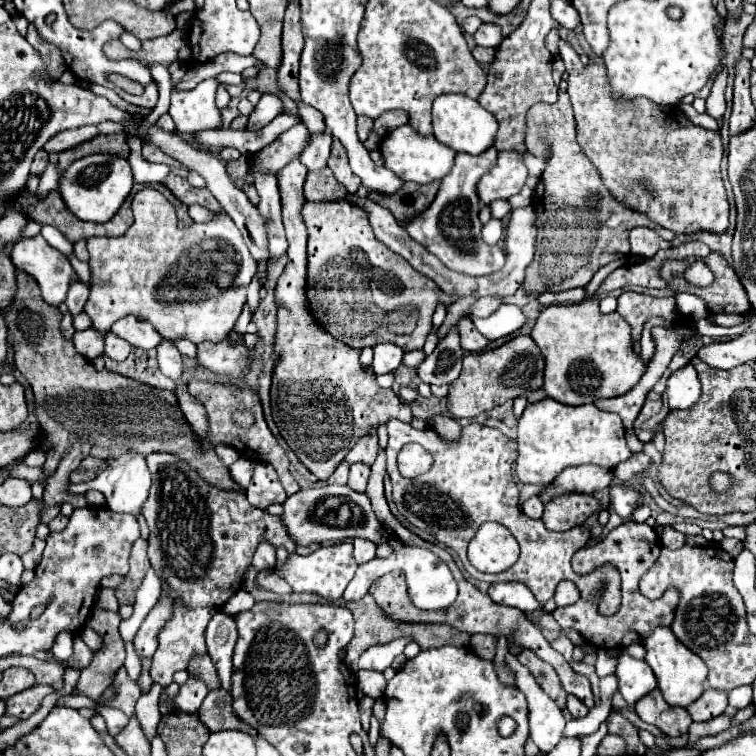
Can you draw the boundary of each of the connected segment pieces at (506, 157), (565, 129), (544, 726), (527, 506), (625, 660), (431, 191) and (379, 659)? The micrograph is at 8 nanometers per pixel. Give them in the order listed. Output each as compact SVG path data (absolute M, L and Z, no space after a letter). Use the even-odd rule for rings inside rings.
M500 151L496 165L482 175L476 185L476 193L482 205L490 205L496 199L510 199L516 195L528 177L524 157L520 151Z
M564 89L558 91L558 101L554 105L536 103L528 111L528 115L526 115L526 125L528 125L526 147L532 153L536 153L536 155L548 157L548 165L546 165L546 169L544 169L544 173L542 173L538 185L536 185L536 193L534 193L534 201L532 201L532 209L536 211L536 225L540 229L538 229L538 237L536 237L536 253L534 253L532 263L526 269L526 279L522 283L522 287L526 289L528 295L534 295L534 293L540 295L540 293L546 293L546 291L558 293L558 291L568 291L568 289L574 289L574 287L588 285L590 279L594 277L594 273L602 265L610 263L612 259L616 261L616 259L626 259L628 257L628 251L630 251L628 233L634 227L650 227L650 229L654 229L666 241L672 241L676 237L668 229L664 229L658 223L654 223L648 215L632 211L626 205L622 205L606 189L606 185L600 179L598 169L590 163L590 159L584 155L584 151L580 149L580 145L576 143L576 123L574 123L572 103L570 103L570 97L568 97L568 93ZM590 195L598 195L598 201L610 201L610 211L606 211L606 209L602 211L598 207L598 203L594 203L594 199L590 199ZM574 213L584 213L584 221L574 219ZM592 213L622 213L622 225L618 225L618 227L602 227Z
M506 653L504 665L512 671L516 687L523 692L528 701L528 721L530 721L530 739L542 749L554 749L562 739L566 725L564 715L558 711L556 703L538 687L534 677L516 657Z
M534 495L534 497L526 499L526 501L522 503L522 507L524 507L524 513L526 513L528 517L532 517L532 519L540 519L540 517L542 517L544 503L540 501L540 497L538 497L538 495Z
M626 651L618 659L616 677L618 677L620 693L630 707L634 707L634 703L642 695L650 693L656 687L656 677L654 677L650 665L646 661L630 657Z
M432 181L426 185L418 185L418 183L404 183L402 191L398 191L398 195L374 195L370 193L370 197L374 197L374 201L382 203L382 207L390 209L390 213L396 215L396 219L406 219L406 215L416 215L418 211L424 211L428 207L430 201L434 201L434 195L440 187L440 181Z
M398 637L386 647L370 647L368 651L362 653L358 661L358 669L374 669L374 671L384 671L386 667L392 665L394 657L400 655L412 637Z

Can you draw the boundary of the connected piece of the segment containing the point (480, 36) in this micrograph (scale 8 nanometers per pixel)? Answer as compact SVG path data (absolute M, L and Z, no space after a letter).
M484 23L472 37L474 37L476 45L480 45L480 47L498 47L502 41L502 31L498 25Z

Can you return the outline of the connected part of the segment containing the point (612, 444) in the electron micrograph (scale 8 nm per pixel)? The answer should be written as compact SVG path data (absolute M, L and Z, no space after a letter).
M550 397L530 403L518 421L518 465L516 475L522 483L550 483L569 465L602 465L614 469L632 451L624 439L622 419L616 413L600 411L594 405L564 405Z

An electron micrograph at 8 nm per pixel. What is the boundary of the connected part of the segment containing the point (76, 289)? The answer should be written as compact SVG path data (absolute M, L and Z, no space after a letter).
M72 283L70 285L70 291L68 291L68 297L66 297L66 305L68 305L68 311L72 315L78 315L82 313L84 305L86 305L86 299L88 299L88 291L90 287L86 283Z

